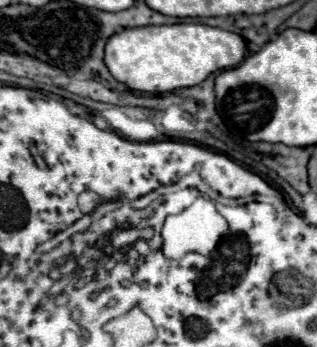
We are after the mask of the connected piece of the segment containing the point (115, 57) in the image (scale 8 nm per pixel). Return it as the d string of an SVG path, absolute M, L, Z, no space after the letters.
M162 24L138 26L116 32L104 50L104 64L110 74L140 92L172 92L204 82L212 72L234 68L246 56L242 36L206 24Z

